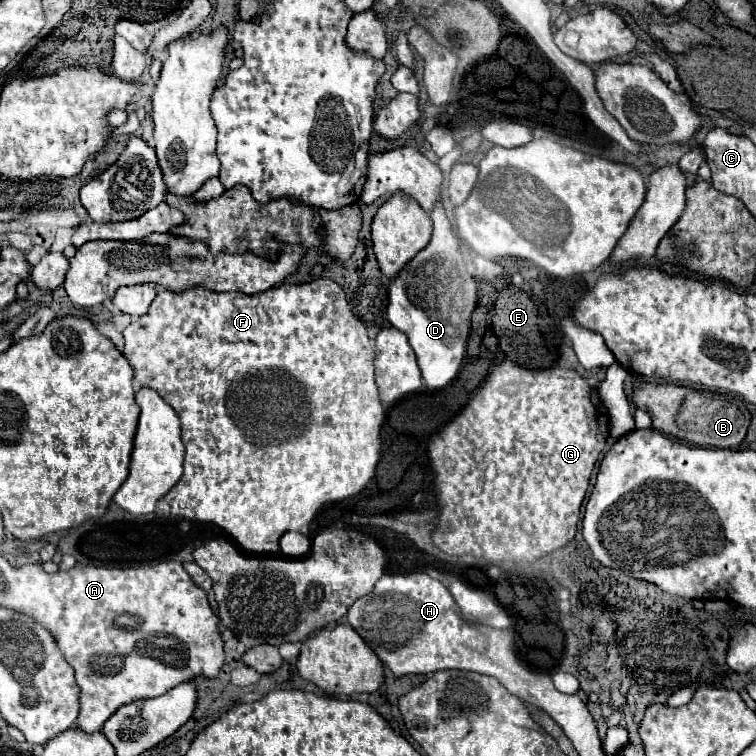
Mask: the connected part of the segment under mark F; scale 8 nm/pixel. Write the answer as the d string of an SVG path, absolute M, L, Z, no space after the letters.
M318 277L305 284L281 284L263 294L247 296L243 292L211 292L193 288L183 294L161 290L151 302L149 312L133 320L125 332L125 358L135 368L135 378L143 388L153 388L177 412L181 420L181 440L185 446L185 462L181 480L165 494L173 516L195 522L211 522L229 532L235 542L253 554L277 554L279 538L285 532L301 532L309 536L310 524L319 510L329 502L345 500L359 494L375 474L381 450L381 424L385 410L375 384L375 352L363 322L351 312L345 292L329 278Z

